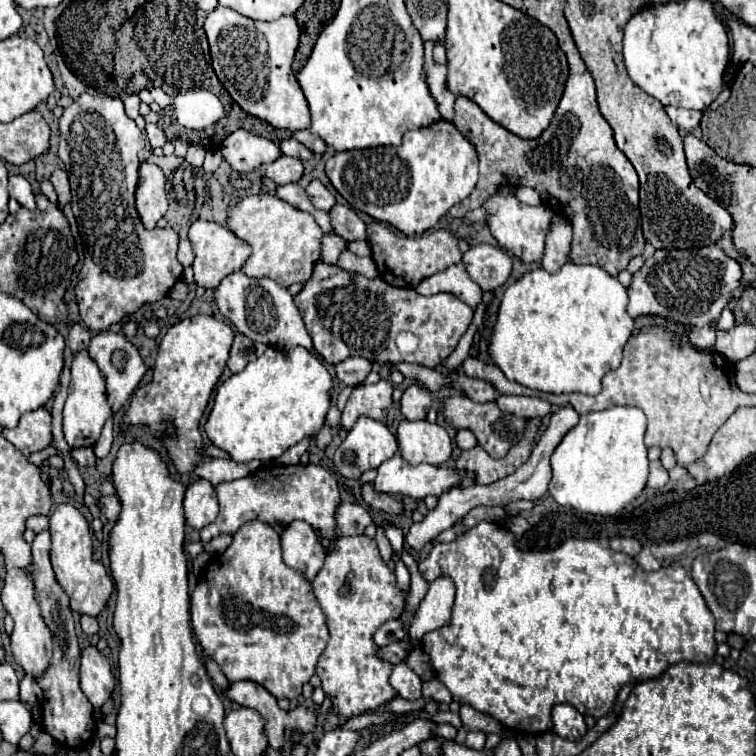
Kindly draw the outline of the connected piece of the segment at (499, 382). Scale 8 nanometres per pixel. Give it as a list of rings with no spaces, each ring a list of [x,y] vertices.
[[[467,356],[461,364],[463,372],[471,378],[479,378],[479,380],[485,380],[489,382],[499,394],[523,394],[523,396],[535,396],[535,398],[541,398],[541,400],[547,400],[549,404],[557,404],[557,396],[555,394],[545,394],[545,392],[539,392],[539,390],[531,390],[531,388],[525,388],[517,382],[509,382],[503,372],[499,370],[499,366],[495,366],[493,362],[481,362],[477,358],[471,358]]]

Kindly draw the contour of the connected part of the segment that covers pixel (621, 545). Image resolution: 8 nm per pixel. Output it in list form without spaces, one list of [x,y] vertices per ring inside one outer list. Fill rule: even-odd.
[[[613,538],[611,544],[609,544],[609,548],[615,550],[615,552],[637,556],[639,550],[641,550],[641,542],[635,540],[635,538]]]

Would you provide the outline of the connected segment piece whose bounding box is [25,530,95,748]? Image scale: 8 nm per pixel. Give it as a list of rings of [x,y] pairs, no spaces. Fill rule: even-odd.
[[[43,530],[31,542],[33,562],[25,568],[25,572],[33,580],[35,600],[41,608],[41,616],[53,634],[53,660],[51,660],[47,672],[39,678],[39,686],[43,690],[41,716],[43,716],[45,732],[51,734],[57,744],[77,748],[77,746],[85,746],[91,740],[91,736],[95,732],[95,720],[93,720],[93,706],[79,688],[81,648],[79,648],[77,634],[75,634],[75,618],[69,608],[69,598],[53,574],[53,568],[49,562],[49,548],[51,548],[49,530]]]

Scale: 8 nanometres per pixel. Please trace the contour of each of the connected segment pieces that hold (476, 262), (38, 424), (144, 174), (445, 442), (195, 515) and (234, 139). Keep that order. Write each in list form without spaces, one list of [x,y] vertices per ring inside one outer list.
[[[473,244],[463,252],[461,262],[465,264],[467,274],[475,280],[481,290],[497,290],[511,274],[511,256],[491,244]]]
[[[45,408],[27,412],[15,428],[5,428],[3,436],[25,456],[45,450],[53,440],[51,414]]]
[[[143,162],[139,168],[139,188],[135,190],[135,206],[145,228],[155,228],[157,220],[167,212],[165,176],[159,166]]]
[[[403,420],[397,430],[397,442],[401,456],[411,464],[433,464],[439,466],[451,456],[451,438],[445,428],[427,420],[409,422]]]
[[[199,480],[189,484],[185,492],[185,520],[195,530],[211,524],[219,514],[219,502],[215,488],[209,480]]]
[[[235,130],[231,136],[227,136],[221,144],[221,154],[239,174],[249,174],[261,164],[275,162],[279,156],[283,156],[281,148],[273,140],[255,136],[247,130]]]

